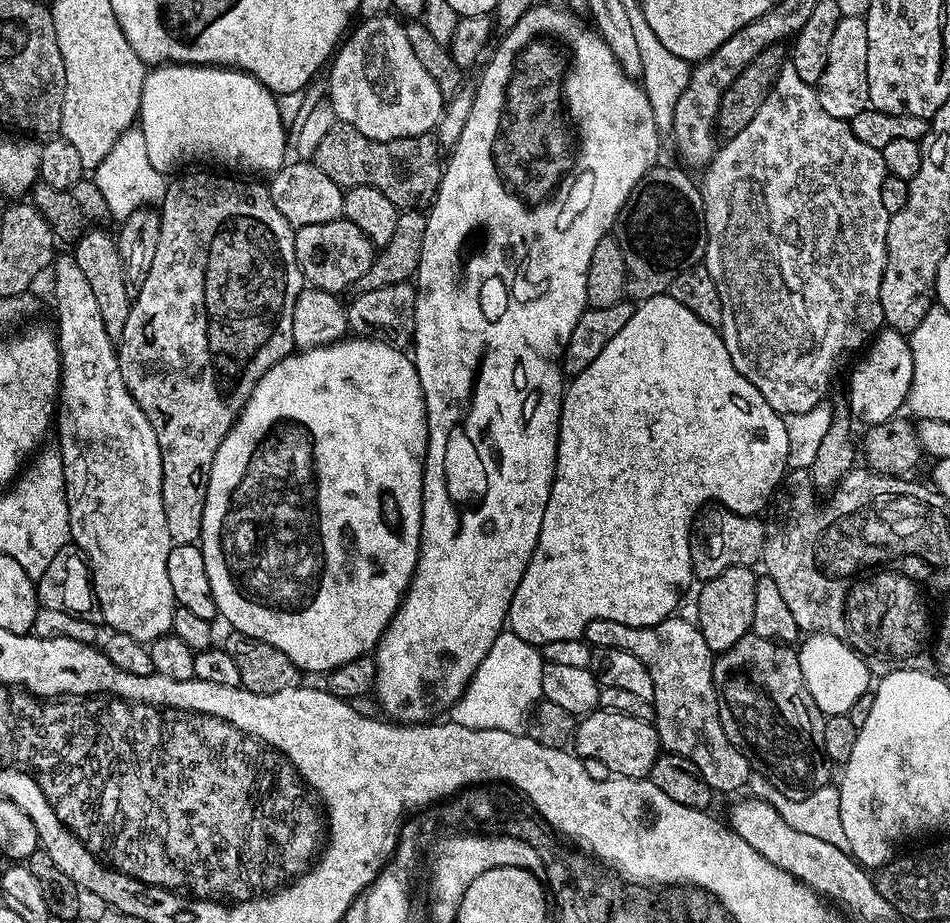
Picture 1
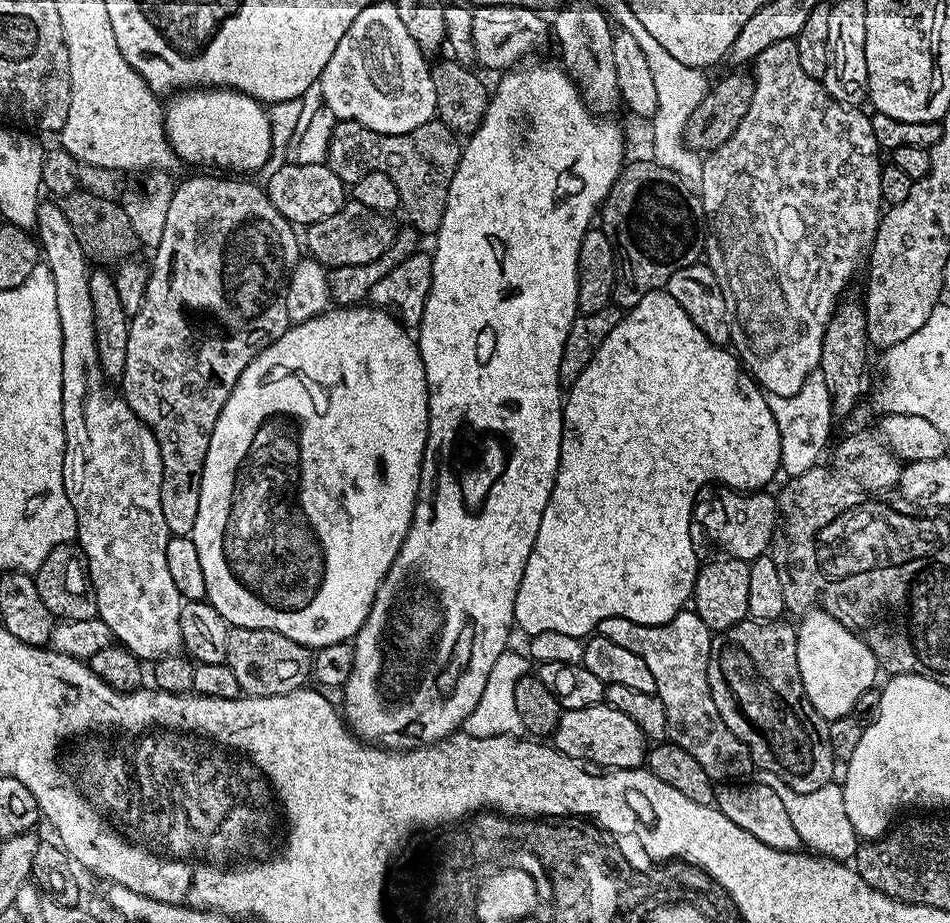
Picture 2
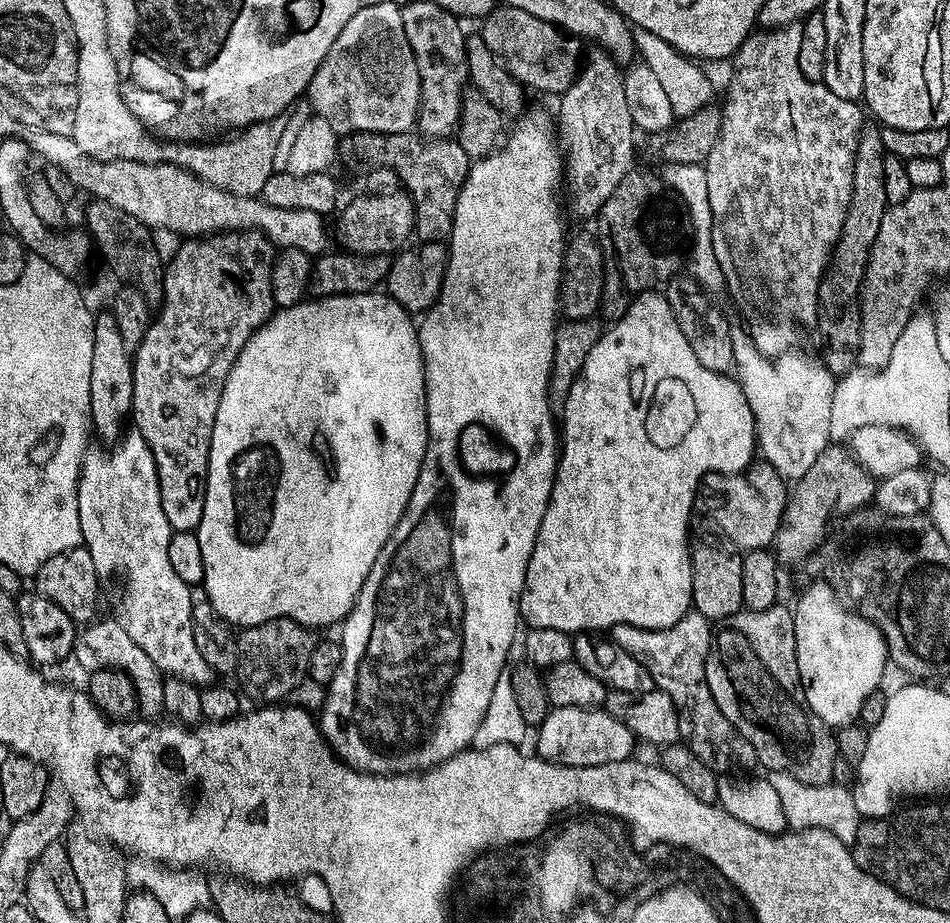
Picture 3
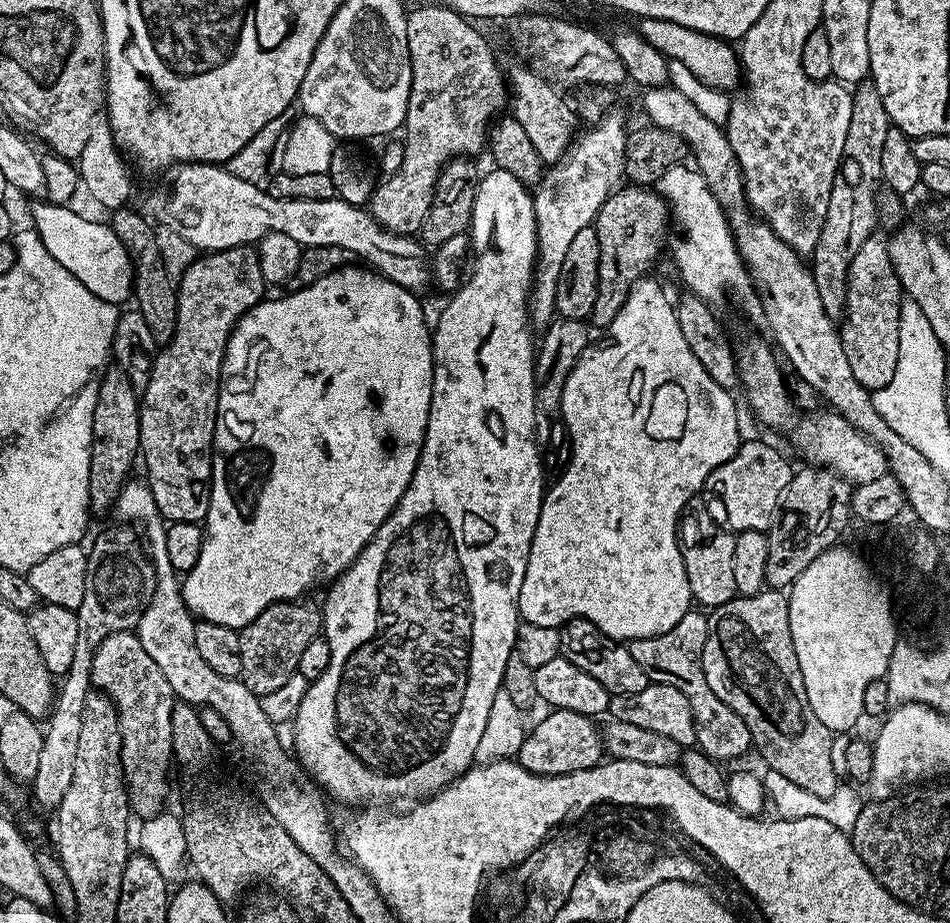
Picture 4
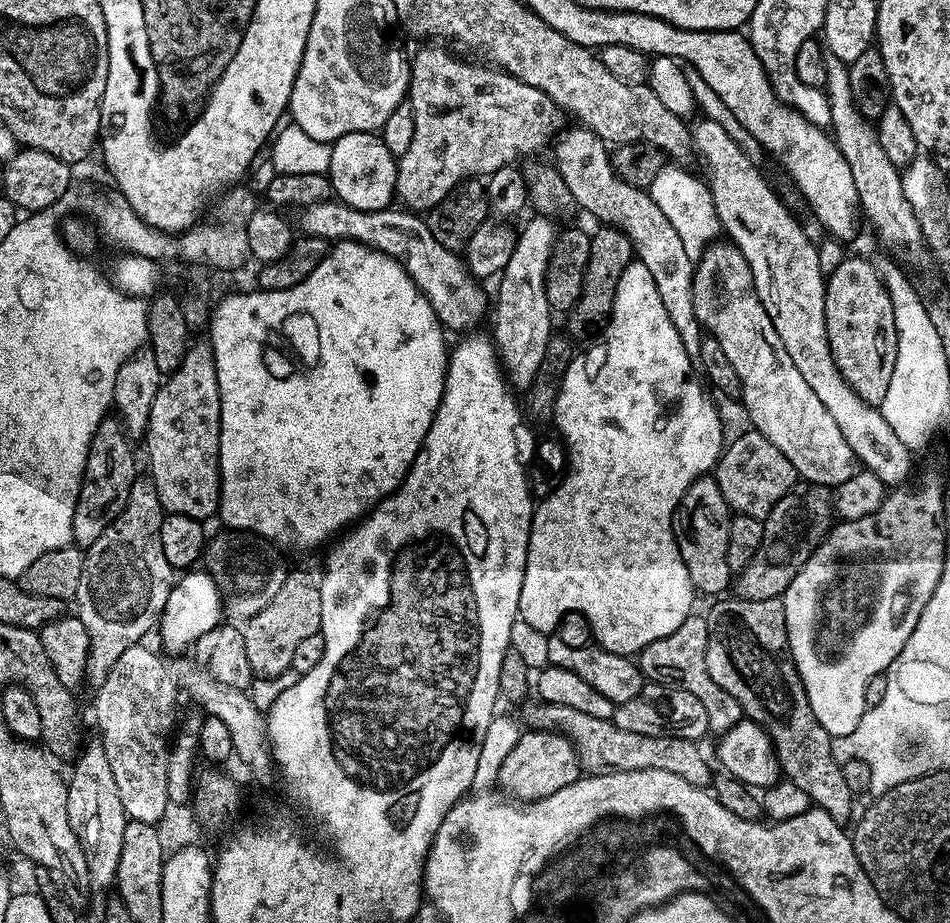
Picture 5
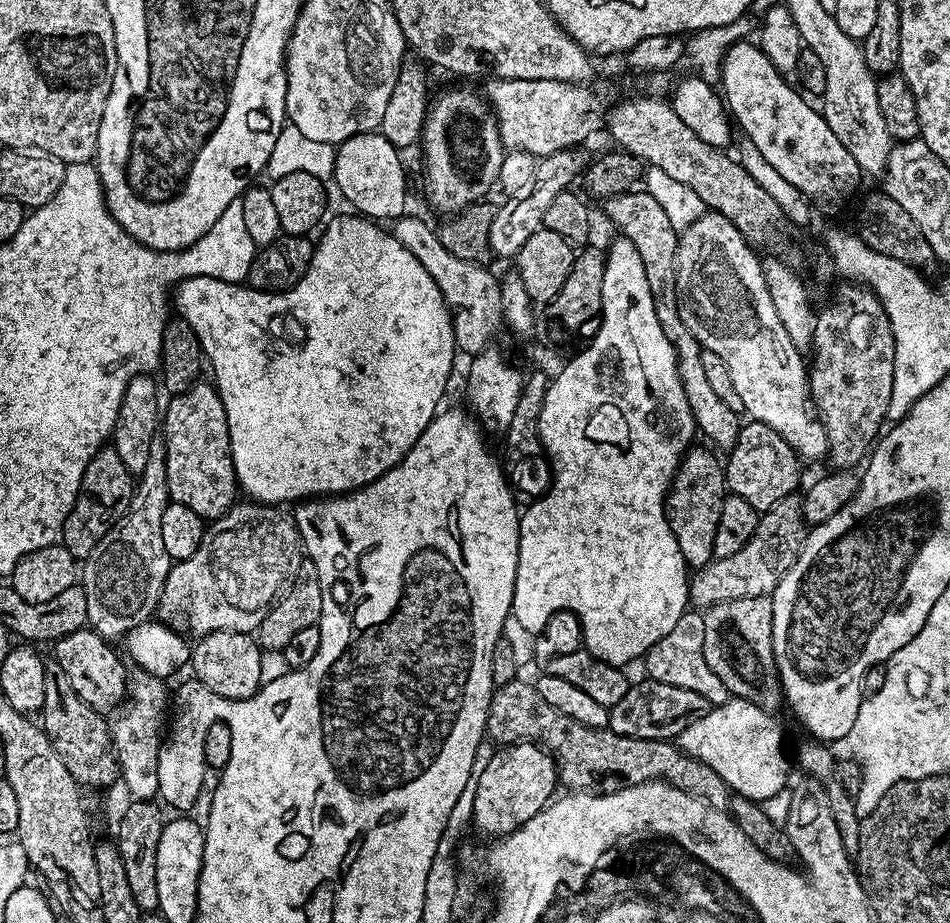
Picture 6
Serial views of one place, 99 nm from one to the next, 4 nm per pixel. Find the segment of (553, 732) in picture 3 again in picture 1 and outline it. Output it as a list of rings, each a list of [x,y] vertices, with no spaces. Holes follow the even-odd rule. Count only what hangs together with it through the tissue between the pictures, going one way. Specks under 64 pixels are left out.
[[[597,710],[588,713],[577,723],[574,752],[581,758],[596,756],[597,762],[602,767],[609,768],[609,773],[643,780],[654,766],[656,759],[661,756],[662,749],[655,723],[621,712]]]

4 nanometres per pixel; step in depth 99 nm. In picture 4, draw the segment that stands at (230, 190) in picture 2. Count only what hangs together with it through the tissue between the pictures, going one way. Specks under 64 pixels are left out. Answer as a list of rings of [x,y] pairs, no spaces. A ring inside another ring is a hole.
[[[246,244],[201,255],[179,277],[176,289],[178,322],[174,326],[174,334],[155,353],[150,378],[139,397],[140,456],[148,471],[148,489],[154,494],[154,502],[165,521],[195,524],[208,519],[212,493],[212,458],[216,443],[216,411],[220,401],[220,371],[224,351],[232,329],[241,316],[265,299],[264,291],[266,285],[262,278],[260,253],[255,247]]]

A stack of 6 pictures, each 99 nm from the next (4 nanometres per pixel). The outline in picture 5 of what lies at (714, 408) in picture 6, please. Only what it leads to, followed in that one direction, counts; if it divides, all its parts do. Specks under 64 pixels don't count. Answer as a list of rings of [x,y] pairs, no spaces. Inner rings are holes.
[[[565,127],[555,137],[554,165],[557,171],[570,188],[580,210],[586,210],[594,219],[600,220],[596,222],[617,227],[626,234],[632,244],[633,255],[653,275],[662,306],[665,306],[666,312],[670,314],[670,322],[674,322],[674,330],[678,330],[682,346],[686,346],[686,354],[696,358],[699,354],[702,329],[693,306],[695,261],[687,254],[682,238],[675,233],[674,226],[667,221],[666,214],[662,213],[652,196],[645,189],[630,186],[618,178],[612,168],[610,148],[605,140],[601,136],[595,136],[588,128],[575,127]]]

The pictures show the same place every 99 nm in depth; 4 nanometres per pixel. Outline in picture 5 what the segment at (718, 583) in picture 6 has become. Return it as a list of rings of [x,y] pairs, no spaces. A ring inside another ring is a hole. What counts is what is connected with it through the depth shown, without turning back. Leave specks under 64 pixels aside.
[[[797,483],[781,498],[764,519],[764,537],[758,554],[735,577],[734,592],[742,600],[780,598],[794,582],[798,570],[814,554],[814,550],[834,524],[834,496],[825,485]]]

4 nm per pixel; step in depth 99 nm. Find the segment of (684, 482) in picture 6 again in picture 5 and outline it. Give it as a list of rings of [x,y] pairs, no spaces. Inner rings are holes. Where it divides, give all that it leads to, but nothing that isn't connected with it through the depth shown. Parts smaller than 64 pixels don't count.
[[[712,474],[699,476],[684,491],[684,496],[676,507],[676,514],[672,517],[672,533],[676,536],[676,545],[682,554],[686,574],[690,574],[690,582],[697,593],[705,592],[711,598],[716,598],[727,593],[724,591],[727,588],[729,591],[733,583],[734,573],[726,562],[732,518],[733,513],[726,498],[722,498],[722,490]]]

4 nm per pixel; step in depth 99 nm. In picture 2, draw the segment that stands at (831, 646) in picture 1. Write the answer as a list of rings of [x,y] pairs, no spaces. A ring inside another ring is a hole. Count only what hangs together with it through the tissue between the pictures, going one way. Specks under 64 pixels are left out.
[[[809,610],[799,617],[796,628],[798,642],[798,670],[802,674],[802,686],[818,714],[831,722],[847,716],[855,703],[868,688],[877,683],[878,665],[876,656],[842,622],[838,622],[828,612]]]

